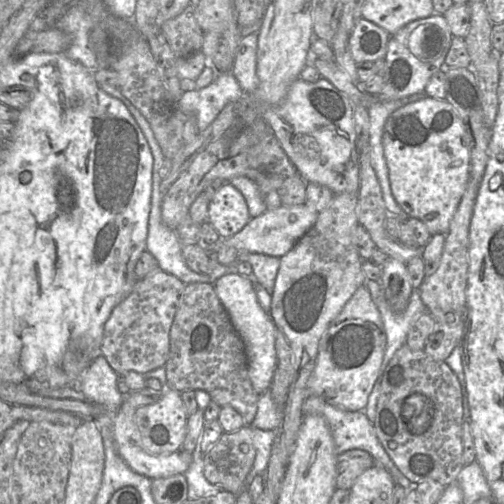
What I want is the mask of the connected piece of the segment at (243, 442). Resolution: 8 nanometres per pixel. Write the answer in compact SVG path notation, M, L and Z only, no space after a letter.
M244 425L234 432L224 432L203 455L204 476L210 483L238 495L247 488L247 477L255 457L251 425Z

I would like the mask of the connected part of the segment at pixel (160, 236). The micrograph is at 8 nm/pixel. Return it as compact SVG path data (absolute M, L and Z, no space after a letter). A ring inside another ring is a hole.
M155 173L152 176L152 197L151 197L151 211L149 215L148 236L146 241L146 251L151 253L158 261L158 269L168 274L172 274L181 280L185 285L190 283L208 283L214 284L221 276L229 273L229 267L222 265L217 260L216 252L209 252L211 259L211 271L209 273L196 273L190 270L182 255L182 243L176 234L176 230L169 228L162 220L161 217L161 204L163 196L160 192L160 184L162 179L159 174Z

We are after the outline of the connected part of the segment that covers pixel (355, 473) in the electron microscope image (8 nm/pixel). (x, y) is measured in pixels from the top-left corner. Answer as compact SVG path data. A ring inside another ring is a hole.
M351 449L337 457L336 488L348 489L366 469L375 465L373 457L365 450Z

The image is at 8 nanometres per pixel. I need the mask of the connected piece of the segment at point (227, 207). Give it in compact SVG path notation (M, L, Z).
M225 182L209 201L208 222L221 239L239 233L250 219L244 196L229 182Z

